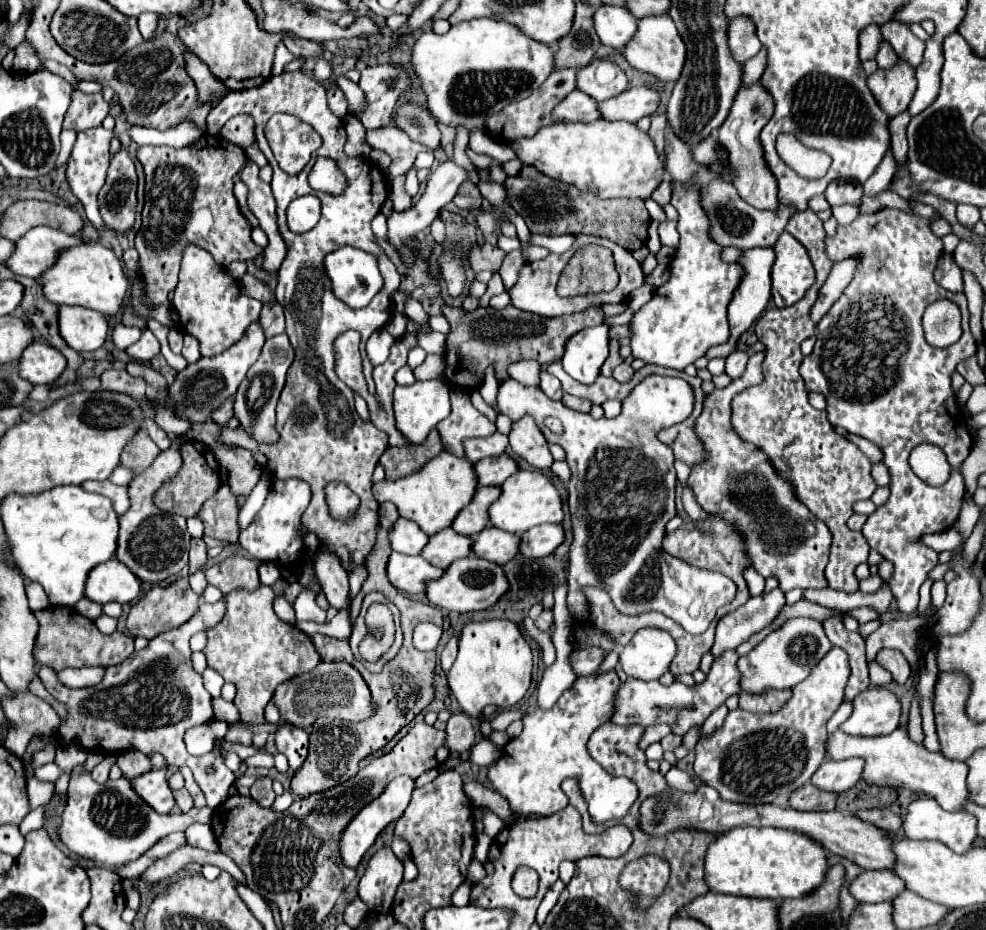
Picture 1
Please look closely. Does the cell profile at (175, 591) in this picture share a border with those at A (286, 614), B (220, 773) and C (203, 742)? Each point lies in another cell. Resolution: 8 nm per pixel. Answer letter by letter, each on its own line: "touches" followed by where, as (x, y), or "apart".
A: apart
B: touches (180, 625)
C: apart

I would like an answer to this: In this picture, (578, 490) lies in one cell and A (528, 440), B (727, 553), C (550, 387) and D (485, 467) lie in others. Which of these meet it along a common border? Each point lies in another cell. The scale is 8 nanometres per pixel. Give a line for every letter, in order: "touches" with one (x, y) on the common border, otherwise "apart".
A: touches (536, 426)
B: touches (701, 568)
C: touches (548, 396)
D: apart

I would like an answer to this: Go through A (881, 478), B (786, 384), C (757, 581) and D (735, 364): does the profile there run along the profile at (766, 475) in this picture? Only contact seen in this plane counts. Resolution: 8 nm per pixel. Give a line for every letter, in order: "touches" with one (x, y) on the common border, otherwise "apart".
A: apart
B: touches (779, 471)
C: touches (756, 571)
D: touches (744, 369)

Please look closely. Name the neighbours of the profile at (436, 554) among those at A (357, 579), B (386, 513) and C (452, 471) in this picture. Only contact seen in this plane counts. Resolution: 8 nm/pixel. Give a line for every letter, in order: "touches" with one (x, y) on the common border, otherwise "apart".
A: apart
B: apart
C: touches (439, 530)

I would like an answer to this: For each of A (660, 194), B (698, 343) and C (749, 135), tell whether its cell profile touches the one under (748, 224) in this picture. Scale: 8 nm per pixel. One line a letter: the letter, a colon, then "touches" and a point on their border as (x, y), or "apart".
A: touches (669, 179)
B: touches (702, 210)
C: touches (748, 202)

